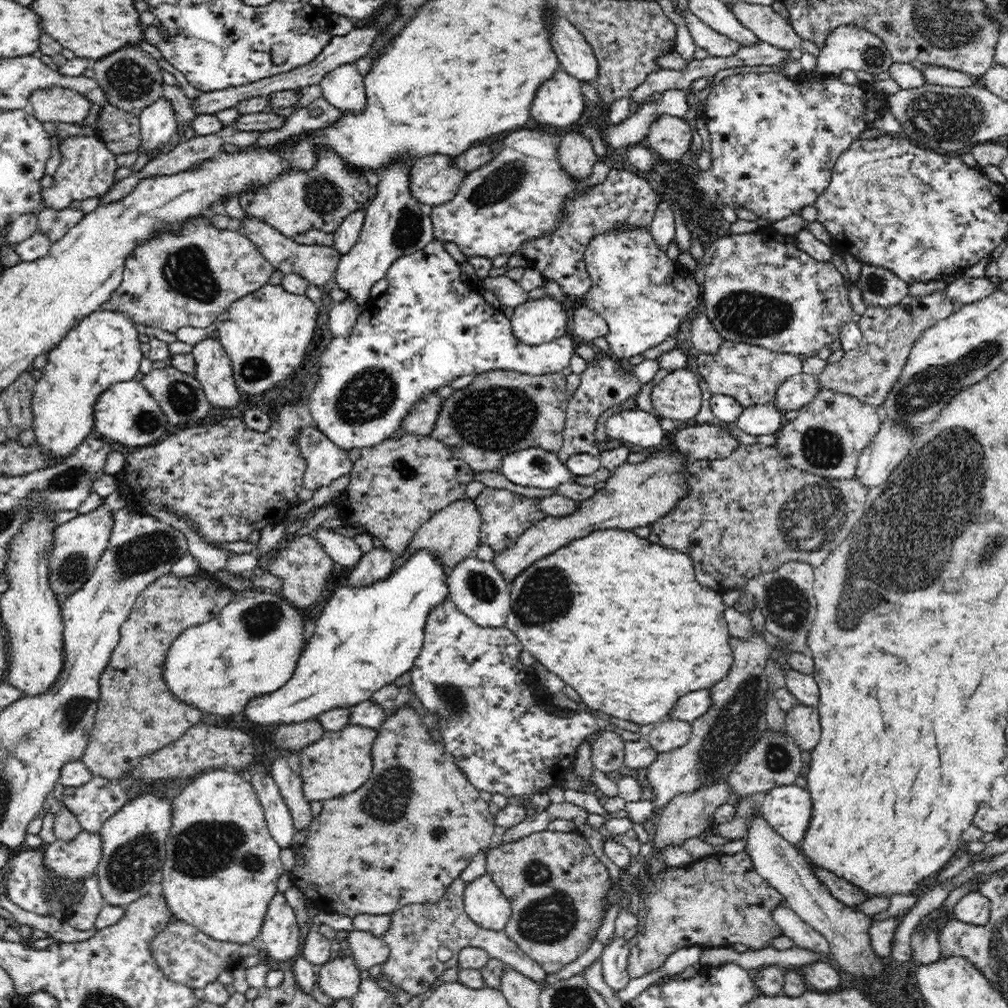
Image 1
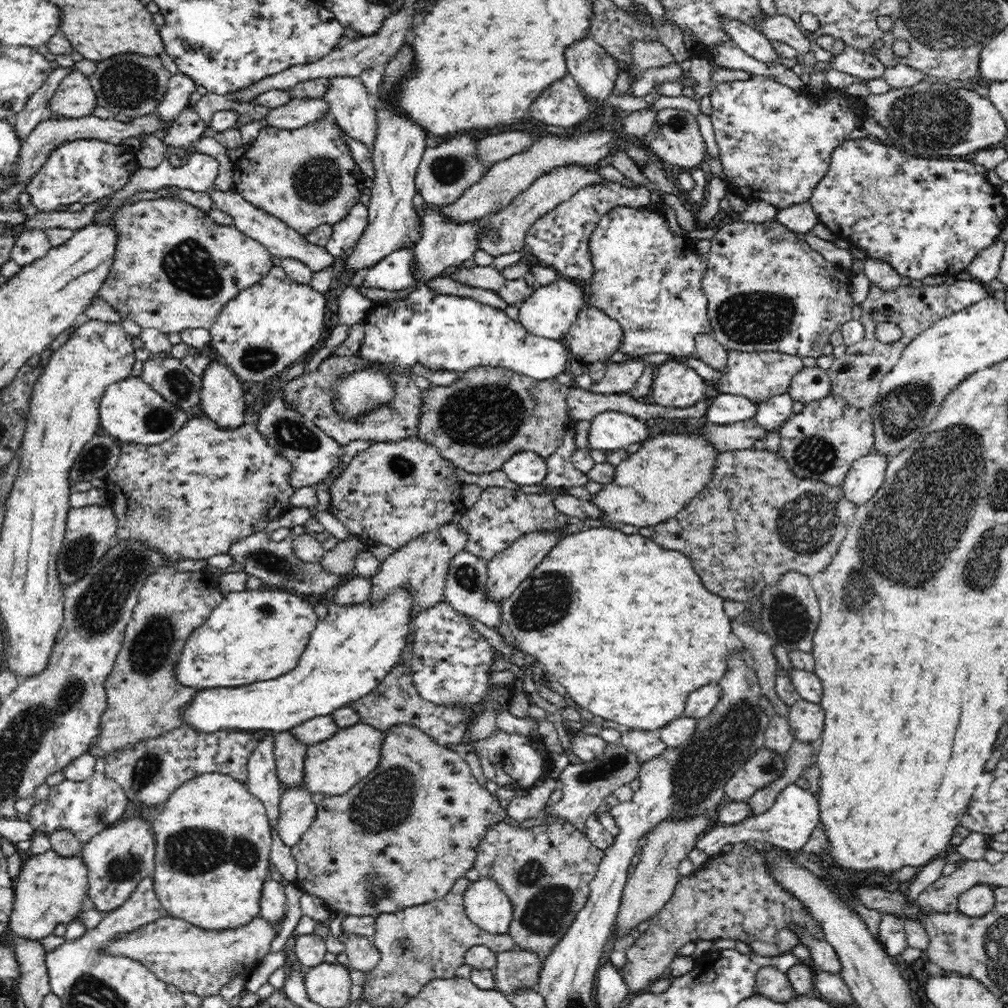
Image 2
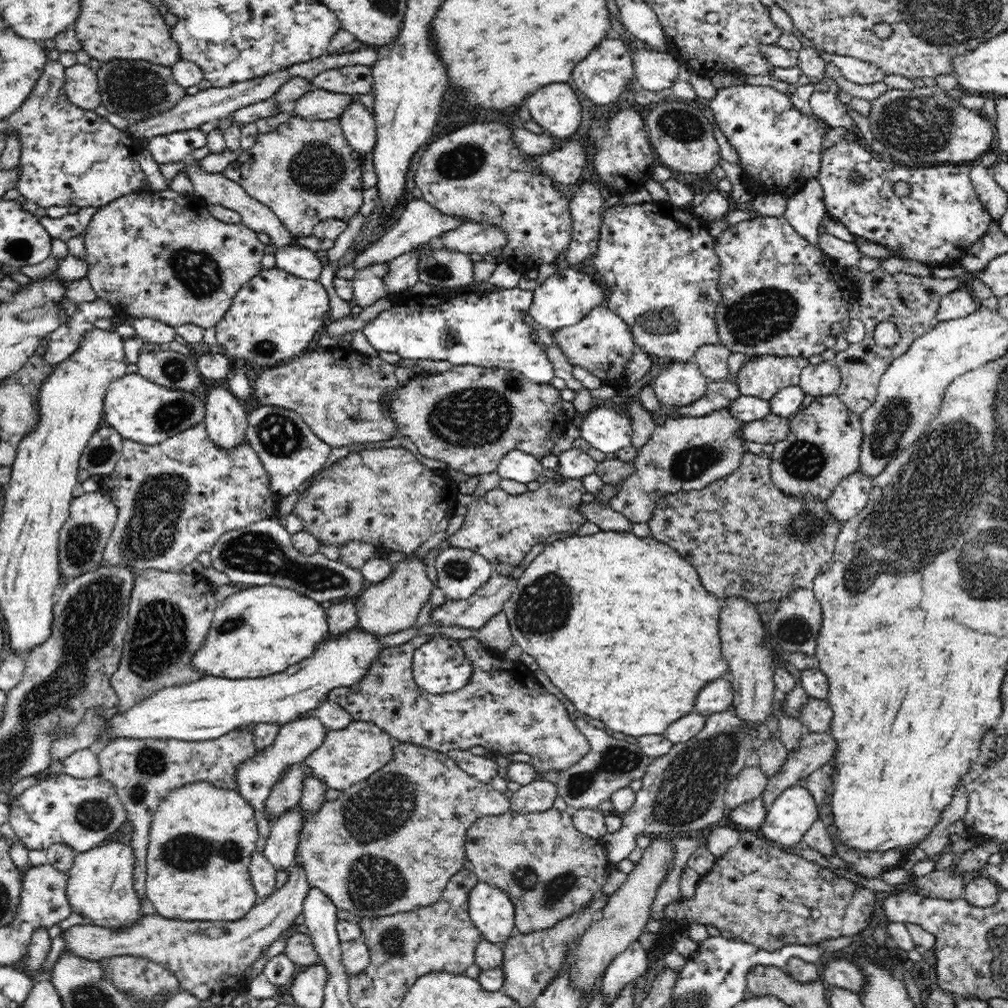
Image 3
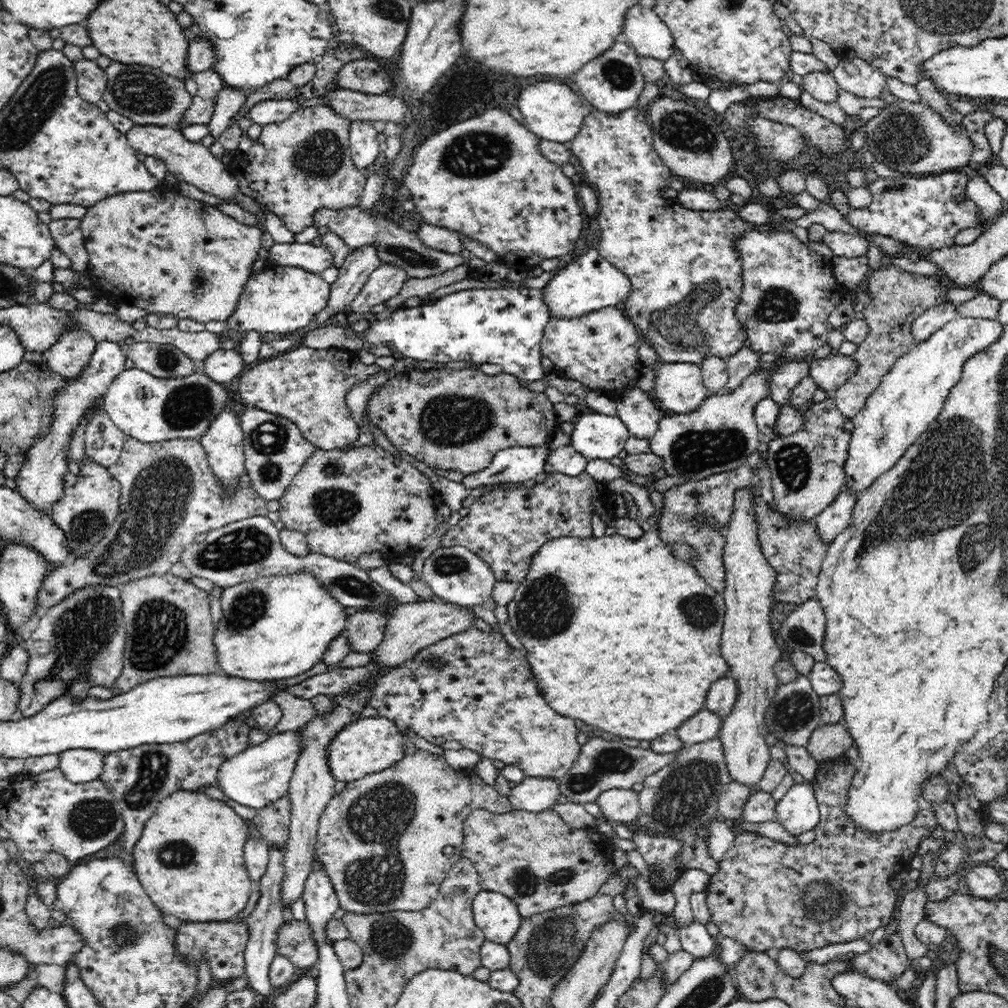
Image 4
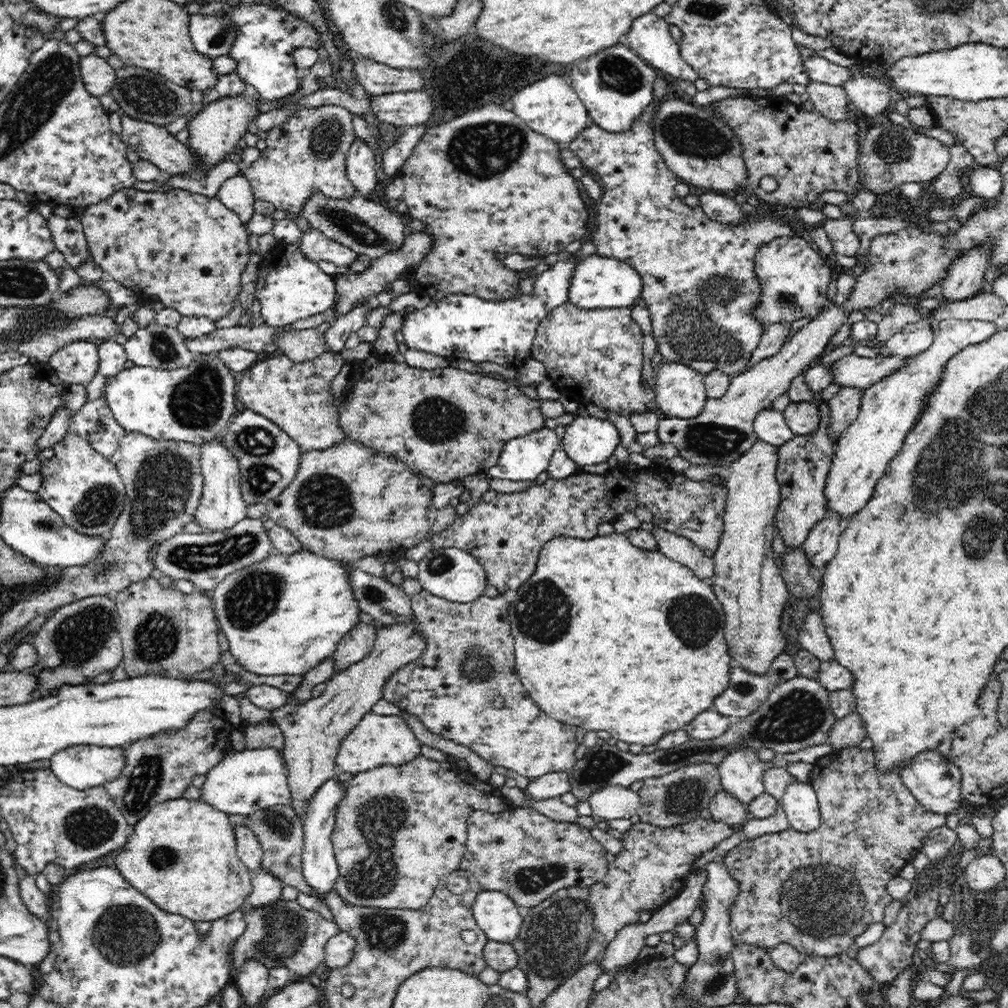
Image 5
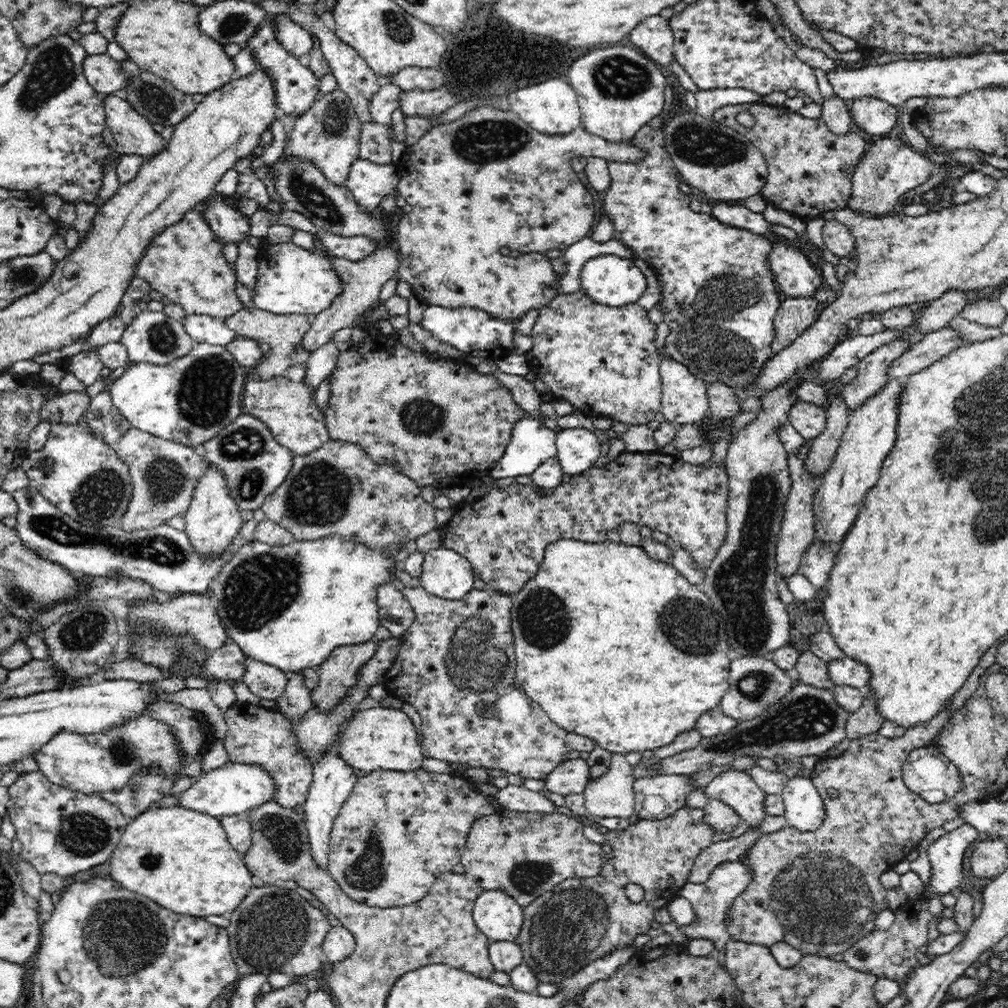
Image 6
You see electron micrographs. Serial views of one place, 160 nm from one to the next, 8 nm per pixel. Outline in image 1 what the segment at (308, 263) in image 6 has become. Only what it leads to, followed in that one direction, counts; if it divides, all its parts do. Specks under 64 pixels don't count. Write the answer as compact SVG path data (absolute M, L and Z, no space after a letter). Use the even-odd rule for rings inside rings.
M265 283L236 299L218 315L214 335L231 361L236 387L245 397L270 390L300 366L316 328L318 306L305 294L290 294L282 285Z

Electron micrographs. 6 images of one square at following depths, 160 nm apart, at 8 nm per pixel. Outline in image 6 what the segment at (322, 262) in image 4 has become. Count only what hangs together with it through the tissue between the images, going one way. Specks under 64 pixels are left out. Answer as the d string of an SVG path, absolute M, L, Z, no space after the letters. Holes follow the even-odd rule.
M320 234L320 242L324 244L325 250L331 252L336 258L346 258L351 261L359 261L371 255L378 247L376 242L365 236L343 237L335 234Z

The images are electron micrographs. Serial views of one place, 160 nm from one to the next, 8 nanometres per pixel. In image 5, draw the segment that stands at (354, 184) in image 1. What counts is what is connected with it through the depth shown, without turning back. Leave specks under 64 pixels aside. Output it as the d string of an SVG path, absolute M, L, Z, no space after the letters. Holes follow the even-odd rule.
M331 104L298 109L282 124L271 128L267 134L266 150L262 150L260 157L252 162L251 166L239 173L251 184L255 200L267 200L274 204L275 210L292 212L298 216L301 204L305 202L313 189L319 189L328 197L336 199L352 198L358 195L358 189L348 179L347 173L347 154L357 137L351 111L347 107Z

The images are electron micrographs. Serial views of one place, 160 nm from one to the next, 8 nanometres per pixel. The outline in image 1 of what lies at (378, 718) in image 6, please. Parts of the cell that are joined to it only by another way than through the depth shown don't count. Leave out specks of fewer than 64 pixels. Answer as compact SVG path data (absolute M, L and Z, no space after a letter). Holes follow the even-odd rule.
M354 724L340 731L325 731L320 740L299 752L302 790L308 802L325 801L351 793L362 786L373 773L371 750L377 730Z

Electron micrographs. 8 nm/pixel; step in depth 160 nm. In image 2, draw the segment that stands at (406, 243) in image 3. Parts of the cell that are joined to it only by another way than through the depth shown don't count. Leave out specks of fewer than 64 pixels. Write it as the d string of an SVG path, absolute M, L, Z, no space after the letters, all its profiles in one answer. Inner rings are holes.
M608 130L588 132L588 134L578 134L578 136L574 134L568 137L558 137L553 134L542 137L532 144L528 151L514 154L510 158L491 165L486 176L475 185L467 188L456 202L446 206L437 206L436 211L442 213L446 219L456 221L456 223L488 218L498 210L508 206L511 200L528 189L535 180L538 180L543 174L553 171L554 168L571 164L588 166L588 164L600 162L612 150L623 146L619 138L620 136L614 138L614 132L608 132Z

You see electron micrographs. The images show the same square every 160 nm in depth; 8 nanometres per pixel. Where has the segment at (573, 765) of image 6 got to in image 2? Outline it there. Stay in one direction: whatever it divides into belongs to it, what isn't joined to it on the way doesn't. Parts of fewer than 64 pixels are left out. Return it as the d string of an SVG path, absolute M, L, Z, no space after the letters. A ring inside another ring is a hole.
M551 777L538 781L526 796L516 796L505 803L508 820L522 823L525 820L540 817L541 810L549 804L550 794L556 790L556 781Z

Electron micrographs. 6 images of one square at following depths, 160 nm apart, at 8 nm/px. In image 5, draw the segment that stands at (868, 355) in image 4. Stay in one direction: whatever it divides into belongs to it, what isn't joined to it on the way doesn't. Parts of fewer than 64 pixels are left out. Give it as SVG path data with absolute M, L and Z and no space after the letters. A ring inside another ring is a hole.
M842 387L829 402L828 437L837 444L844 431L852 424L861 408L862 389Z

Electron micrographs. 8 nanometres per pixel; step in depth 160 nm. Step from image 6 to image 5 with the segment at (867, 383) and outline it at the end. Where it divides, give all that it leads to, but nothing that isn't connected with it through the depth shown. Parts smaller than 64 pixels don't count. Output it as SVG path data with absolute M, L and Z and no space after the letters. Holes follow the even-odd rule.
M922 317L918 322L907 324L898 334L894 334L888 341L884 342L882 348L869 348L858 346L854 348L854 355L864 358L878 358L897 356L902 359L916 356L924 350L928 350L934 341L930 317Z

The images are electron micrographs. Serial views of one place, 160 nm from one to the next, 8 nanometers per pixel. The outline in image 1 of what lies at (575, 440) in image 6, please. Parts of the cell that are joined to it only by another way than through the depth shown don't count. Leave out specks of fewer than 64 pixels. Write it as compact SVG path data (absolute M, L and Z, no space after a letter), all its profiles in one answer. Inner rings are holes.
M623 410L608 418L606 423L608 440L650 448L658 446L666 433L655 414L642 410Z

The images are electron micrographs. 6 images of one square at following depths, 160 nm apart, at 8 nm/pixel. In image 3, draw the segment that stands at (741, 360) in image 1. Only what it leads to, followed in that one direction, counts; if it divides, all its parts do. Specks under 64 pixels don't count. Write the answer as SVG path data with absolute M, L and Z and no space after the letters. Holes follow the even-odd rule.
M755 356L740 368L734 382L742 395L770 401L783 388L799 386L806 366L806 358Z

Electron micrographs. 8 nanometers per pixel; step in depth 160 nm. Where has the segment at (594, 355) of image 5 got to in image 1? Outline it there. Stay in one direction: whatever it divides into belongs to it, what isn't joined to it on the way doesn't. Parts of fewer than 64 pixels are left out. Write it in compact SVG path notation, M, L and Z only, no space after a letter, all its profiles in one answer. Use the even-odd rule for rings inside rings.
M586 305L574 310L571 337L576 344L593 344L600 337L607 337L607 322L595 310Z

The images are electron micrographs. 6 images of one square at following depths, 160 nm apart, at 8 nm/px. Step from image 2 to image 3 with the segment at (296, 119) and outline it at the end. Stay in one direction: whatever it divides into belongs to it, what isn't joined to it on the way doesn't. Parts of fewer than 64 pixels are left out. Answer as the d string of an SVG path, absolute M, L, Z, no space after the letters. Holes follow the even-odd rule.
M312 89L295 101L294 115L310 119L338 119L339 114L356 99L356 95L336 94Z

